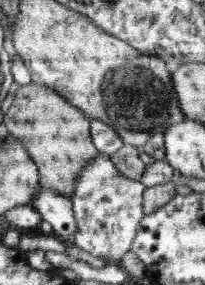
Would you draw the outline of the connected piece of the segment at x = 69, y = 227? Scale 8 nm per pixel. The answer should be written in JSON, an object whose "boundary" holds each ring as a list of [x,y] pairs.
{"boundary":[[[40,186],[31,204],[42,215],[42,219],[52,225],[53,235],[60,235],[73,244],[77,223],[72,211],[72,201],[69,198],[63,197],[52,188]]]}

